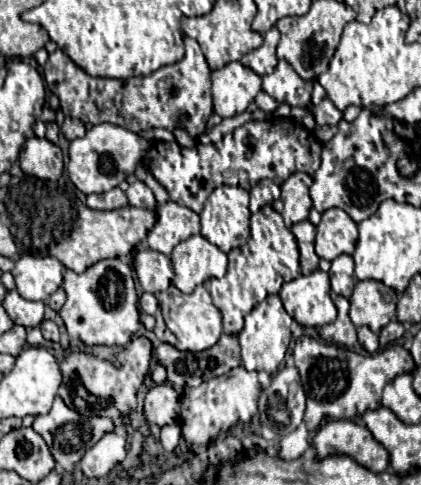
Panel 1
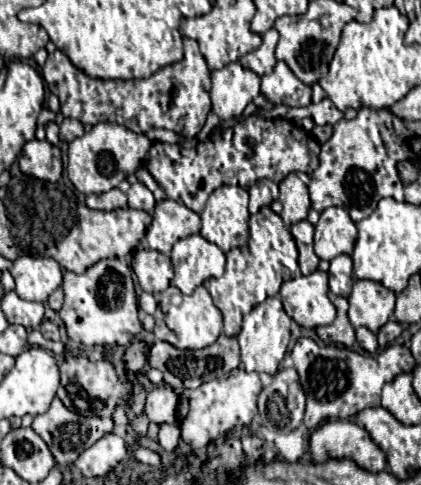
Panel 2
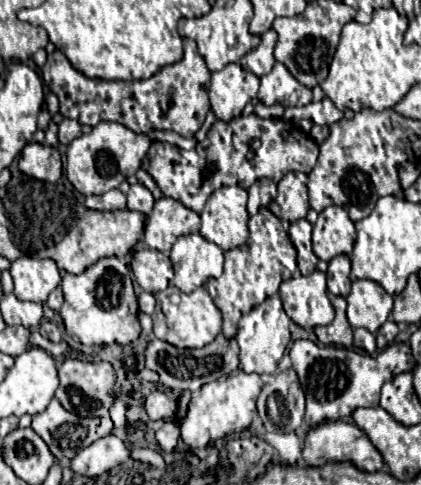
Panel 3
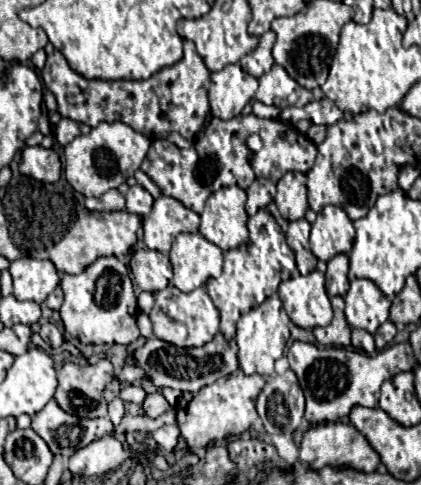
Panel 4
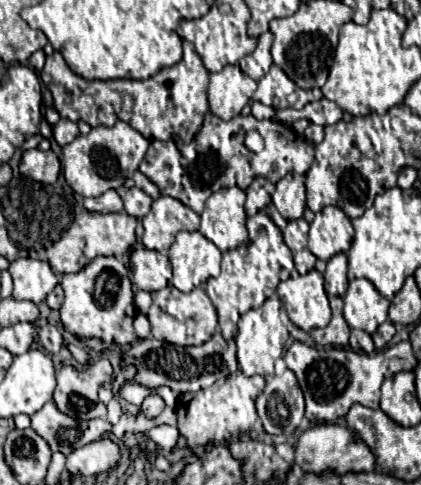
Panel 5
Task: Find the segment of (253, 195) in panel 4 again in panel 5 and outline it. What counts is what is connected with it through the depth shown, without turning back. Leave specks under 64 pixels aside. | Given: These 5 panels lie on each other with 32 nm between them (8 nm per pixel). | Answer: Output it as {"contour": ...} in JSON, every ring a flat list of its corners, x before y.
{"contour":[[256,178,248,188,246,188,246,214,254,216,258,210,266,208,272,200,275,191,275,184,266,178]]}

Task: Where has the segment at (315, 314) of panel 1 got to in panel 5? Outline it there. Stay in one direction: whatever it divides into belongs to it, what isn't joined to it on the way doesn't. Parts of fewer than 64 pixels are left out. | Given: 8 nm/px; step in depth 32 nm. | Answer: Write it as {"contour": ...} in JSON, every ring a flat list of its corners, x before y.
{"contour":[[312,270,306,276,292,274,278,284,278,296,298,328,308,332,312,328,328,326,332,310,324,292,324,276,318,270]]}

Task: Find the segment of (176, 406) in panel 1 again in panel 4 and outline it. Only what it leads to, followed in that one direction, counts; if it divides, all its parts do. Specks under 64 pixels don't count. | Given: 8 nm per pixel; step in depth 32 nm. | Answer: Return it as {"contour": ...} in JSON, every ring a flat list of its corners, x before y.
{"contour":[[154,392,154,394,148,394,148,396,146,396,142,408,144,408,144,412,146,412,148,418,158,418,158,416,162,416,166,410,170,410,172,406,168,404,168,400,164,398,162,392]]}

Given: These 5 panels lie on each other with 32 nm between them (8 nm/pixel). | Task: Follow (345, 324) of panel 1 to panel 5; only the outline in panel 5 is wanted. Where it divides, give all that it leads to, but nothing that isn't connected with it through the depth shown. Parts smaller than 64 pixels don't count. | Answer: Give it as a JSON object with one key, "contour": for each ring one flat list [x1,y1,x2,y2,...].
{"contour":[[332,296,330,306,332,306,330,324,326,328,316,328,310,334,316,340,316,344,322,344,322,346,348,346,350,328,348,328,348,324,344,324,344,314,342,314,344,302,342,302,342,298]]}

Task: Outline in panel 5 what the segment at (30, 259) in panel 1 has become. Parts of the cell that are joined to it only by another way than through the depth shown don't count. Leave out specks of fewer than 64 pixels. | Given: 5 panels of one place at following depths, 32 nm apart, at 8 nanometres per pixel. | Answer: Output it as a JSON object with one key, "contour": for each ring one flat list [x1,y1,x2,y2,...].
{"contour":[[18,258,10,262,10,274,14,276,14,298,30,300,40,304,46,300,48,292,58,284,58,276,52,272,52,266,42,260]]}

